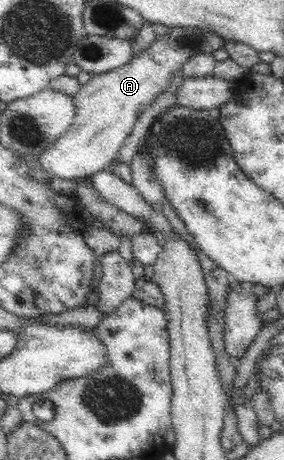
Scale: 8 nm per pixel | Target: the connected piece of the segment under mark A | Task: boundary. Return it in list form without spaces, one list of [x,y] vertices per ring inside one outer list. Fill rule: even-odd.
[[[175,26],[168,33],[157,36],[153,43],[136,53],[125,65],[98,74],[73,96],[76,117],[69,130],[40,157],[42,173],[63,180],[78,180],[92,177],[95,172],[106,169],[114,162],[115,155],[125,143],[137,124],[138,117],[147,106],[157,101],[172,82],[182,78],[182,69],[187,59],[197,53],[212,54],[230,42],[213,30],[189,26]]]

